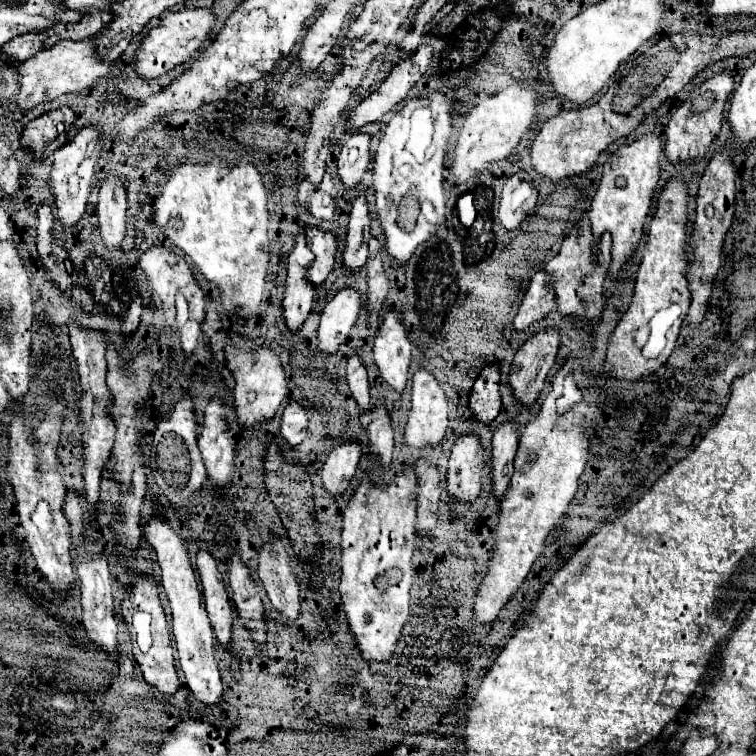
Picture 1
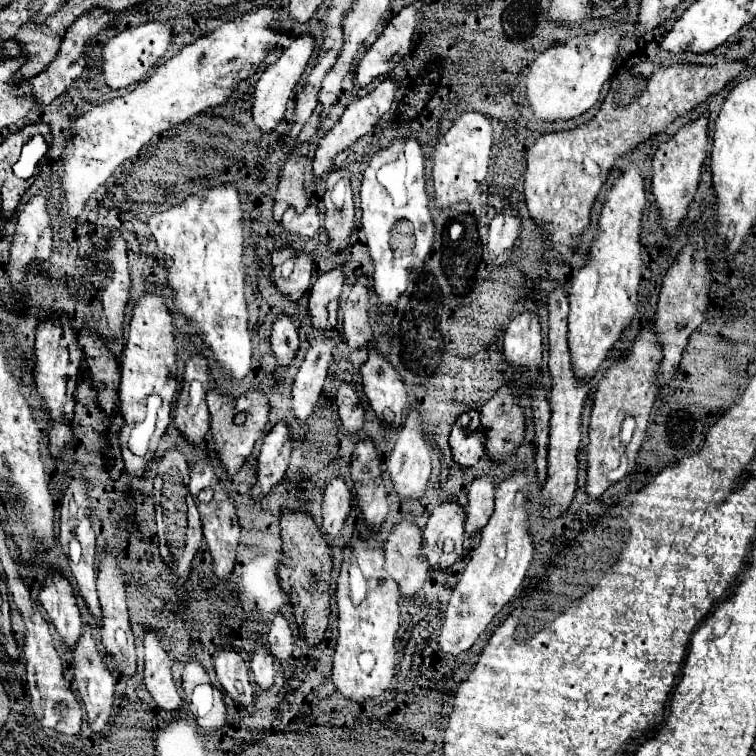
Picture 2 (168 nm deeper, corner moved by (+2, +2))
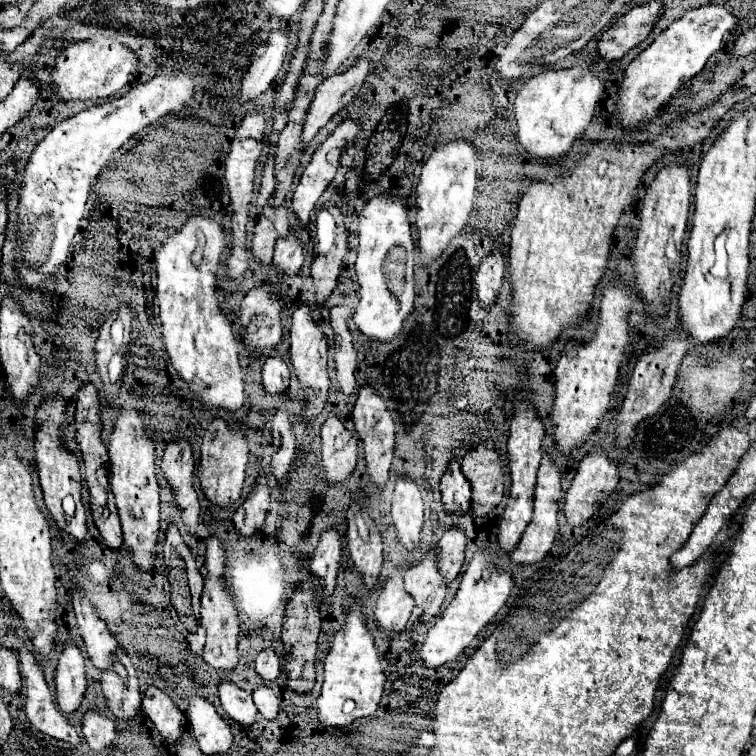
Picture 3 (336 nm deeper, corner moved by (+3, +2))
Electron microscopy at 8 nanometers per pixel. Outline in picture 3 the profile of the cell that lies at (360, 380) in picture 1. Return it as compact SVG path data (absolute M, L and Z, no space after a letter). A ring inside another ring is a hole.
M330 415L322 425L322 463L330 483L342 483L356 467L358 439L346 429L338 415Z

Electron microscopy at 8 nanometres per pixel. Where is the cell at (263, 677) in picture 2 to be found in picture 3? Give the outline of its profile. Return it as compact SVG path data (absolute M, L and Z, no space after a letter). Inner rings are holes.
M266 683L258 685L252 695L254 695L254 703L256 703L258 711L260 711L266 719L274 719L274 717L278 715L280 701L278 701L278 697L276 697L276 693L274 693L274 689L272 689L270 685L266 685Z

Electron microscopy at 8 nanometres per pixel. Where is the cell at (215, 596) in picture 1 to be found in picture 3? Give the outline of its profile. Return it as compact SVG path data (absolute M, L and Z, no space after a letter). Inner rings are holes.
M222 681L218 685L218 697L230 719L234 719L242 725L252 725L256 721L258 711L252 703L252 695L244 689L240 689L236 683Z

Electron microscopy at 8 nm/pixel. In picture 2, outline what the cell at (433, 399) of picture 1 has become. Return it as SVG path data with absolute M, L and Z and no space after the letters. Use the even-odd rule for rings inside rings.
M413 411L409 415L409 419L405 421L399 439L391 451L391 459L387 459L387 471L391 475L393 487L401 499L401 503L409 503L409 501L419 501L427 489L427 481L431 475L431 449L429 449L429 441L425 439L423 431L421 431L421 423L419 423L419 415L417 411Z

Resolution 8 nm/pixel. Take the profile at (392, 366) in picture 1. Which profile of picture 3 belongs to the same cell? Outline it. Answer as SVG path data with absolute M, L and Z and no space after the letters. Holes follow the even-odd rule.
M364 385L358 391L358 401L354 405L352 417L354 417L354 427L356 427L356 433L358 433L358 439L364 445L366 469L370 473L370 479L378 487L382 487L386 483L386 479L388 479L388 471L390 471L390 463L392 463L392 453L394 453L394 419L390 417L386 401L370 385Z

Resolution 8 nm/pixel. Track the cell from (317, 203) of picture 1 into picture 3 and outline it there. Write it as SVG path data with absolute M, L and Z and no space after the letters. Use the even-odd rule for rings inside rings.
M290 233L288 237L280 237L276 241L274 265L280 271L284 271L286 275L294 275L296 271L300 271L304 259L306 259L306 251L304 251L304 245L298 235Z

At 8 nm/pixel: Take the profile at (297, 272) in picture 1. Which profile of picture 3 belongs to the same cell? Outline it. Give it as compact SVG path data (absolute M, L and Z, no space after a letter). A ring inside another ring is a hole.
M280 355L268 357L264 367L262 367L262 383L264 383L266 393L286 391L288 381L290 381L290 371L288 371L286 359Z

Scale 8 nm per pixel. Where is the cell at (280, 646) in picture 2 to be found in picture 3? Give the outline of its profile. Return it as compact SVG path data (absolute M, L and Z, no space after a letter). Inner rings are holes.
M264 649L256 657L256 671L260 673L260 677L266 683L270 683L272 679L276 679L280 675L280 657L276 655L274 649Z

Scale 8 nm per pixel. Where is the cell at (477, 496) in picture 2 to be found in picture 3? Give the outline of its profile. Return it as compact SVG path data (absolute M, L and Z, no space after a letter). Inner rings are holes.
M452 527L444 533L444 537L438 543L440 555L444 559L440 561L440 571L448 575L448 583L460 573L464 563L464 549L466 549L466 533L462 527Z

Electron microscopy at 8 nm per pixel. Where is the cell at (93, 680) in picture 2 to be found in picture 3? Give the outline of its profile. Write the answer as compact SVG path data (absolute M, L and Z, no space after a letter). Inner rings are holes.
M90 709L82 717L82 733L88 745L92 747L92 751L100 751L114 741L116 727L110 717L102 715L98 709Z

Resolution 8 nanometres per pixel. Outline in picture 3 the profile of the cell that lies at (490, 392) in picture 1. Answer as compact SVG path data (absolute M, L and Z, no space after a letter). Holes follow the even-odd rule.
M458 457L450 459L446 473L440 481L440 491L442 491L442 501L448 511L468 511L472 489L466 475L460 469Z

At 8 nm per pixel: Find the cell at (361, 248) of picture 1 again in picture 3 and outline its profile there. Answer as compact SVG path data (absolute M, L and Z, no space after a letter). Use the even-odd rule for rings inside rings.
M300 303L294 309L292 315L292 325L290 325L290 363L294 367L294 373L300 379L300 385L304 389L304 399L308 401L306 411L302 411L308 419L314 419L326 405L328 401L328 389L330 389L330 379L326 373L326 359L328 359L328 337L320 329L320 323L314 319L314 311L308 303Z

